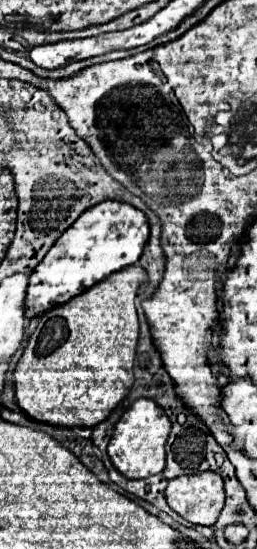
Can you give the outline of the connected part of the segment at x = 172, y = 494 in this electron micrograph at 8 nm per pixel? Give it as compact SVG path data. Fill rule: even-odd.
M211 471L201 475L181 475L169 481L165 499L175 513L193 525L213 527L225 503L223 479Z

